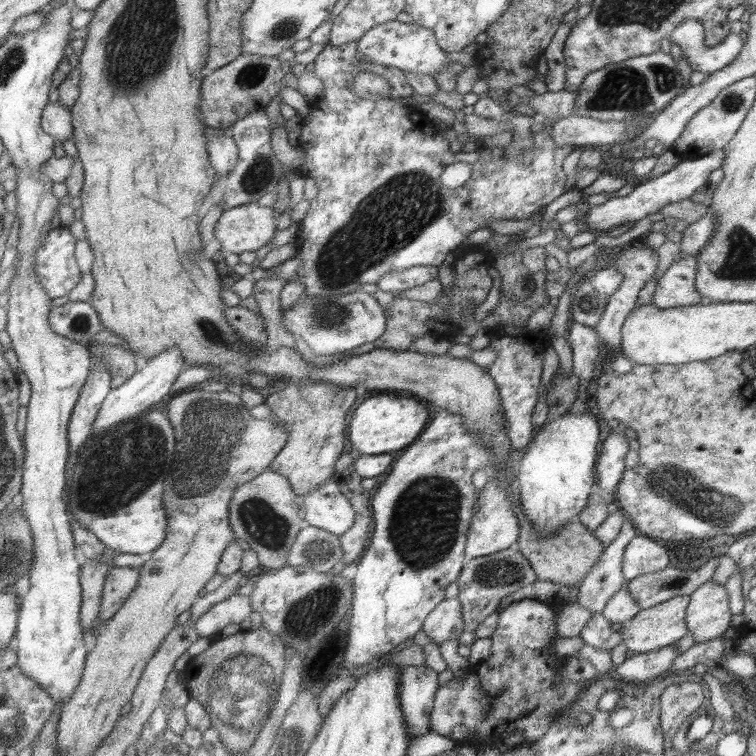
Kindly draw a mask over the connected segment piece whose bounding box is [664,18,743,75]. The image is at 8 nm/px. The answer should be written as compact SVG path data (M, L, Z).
M685 18L669 32L664 43L665 46L671 43L677 44L691 70L697 70L705 75L734 61L743 47L743 40L739 35L730 32L719 44L711 48L705 46L704 39L704 28L701 22L693 18Z

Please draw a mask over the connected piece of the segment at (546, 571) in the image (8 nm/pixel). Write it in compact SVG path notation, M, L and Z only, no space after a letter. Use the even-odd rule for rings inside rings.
M514 483L510 484L507 492L513 502L511 505L513 514L519 518L519 536L516 542L519 545L519 552L529 561L535 578L559 582L561 585L575 585L577 581L581 584L581 579L599 559L603 545L593 536L592 531L587 530L587 527L576 519L567 521L565 525L561 525L549 535L537 535L533 523L525 517L525 511L521 508L521 501L519 501Z

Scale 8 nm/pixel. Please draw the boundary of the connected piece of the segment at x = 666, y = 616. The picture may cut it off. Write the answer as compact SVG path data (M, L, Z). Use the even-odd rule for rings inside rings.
M679 595L668 598L660 604L650 608L641 609L640 612L631 618L628 623L618 627L618 632L622 636L622 643L627 650L634 654L647 653L671 644L687 634L685 623L685 610L689 603L689 596Z

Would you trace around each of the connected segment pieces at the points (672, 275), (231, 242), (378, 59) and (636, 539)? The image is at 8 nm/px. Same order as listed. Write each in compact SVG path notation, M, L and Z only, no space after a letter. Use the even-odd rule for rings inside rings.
M697 253L678 258L661 274L650 300L659 309L673 309L706 302L695 289Z
M256 203L241 204L223 210L215 223L213 236L224 253L254 252L273 238L277 231L276 216L272 208Z
M396 19L371 27L355 41L355 46L357 46L356 54L371 60L373 64L383 64L383 66L395 67L411 73L427 74L431 77L447 69L447 63L451 62L440 46L437 46L436 38L429 29Z
M635 535L621 554L621 575L626 582L639 576L657 572L669 564L669 554L662 542Z

